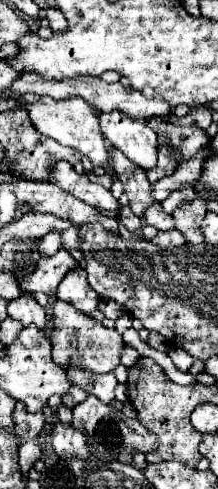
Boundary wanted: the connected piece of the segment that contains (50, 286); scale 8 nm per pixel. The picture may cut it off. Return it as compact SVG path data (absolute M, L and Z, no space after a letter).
M60 247L60 251L52 257L40 257L36 271L32 275L20 279L20 289L26 289L30 293L42 291L42 293L54 297L62 277L68 271L72 271L76 265L78 265L78 261L70 255L70 251Z

